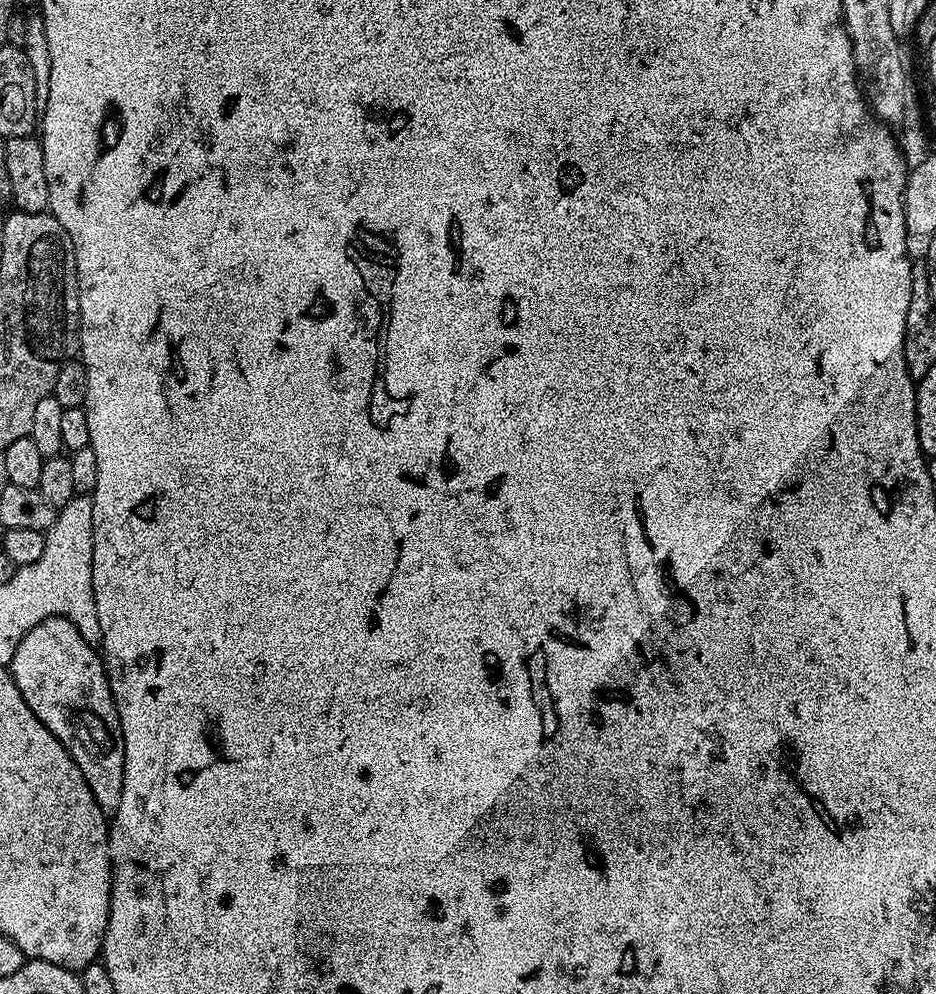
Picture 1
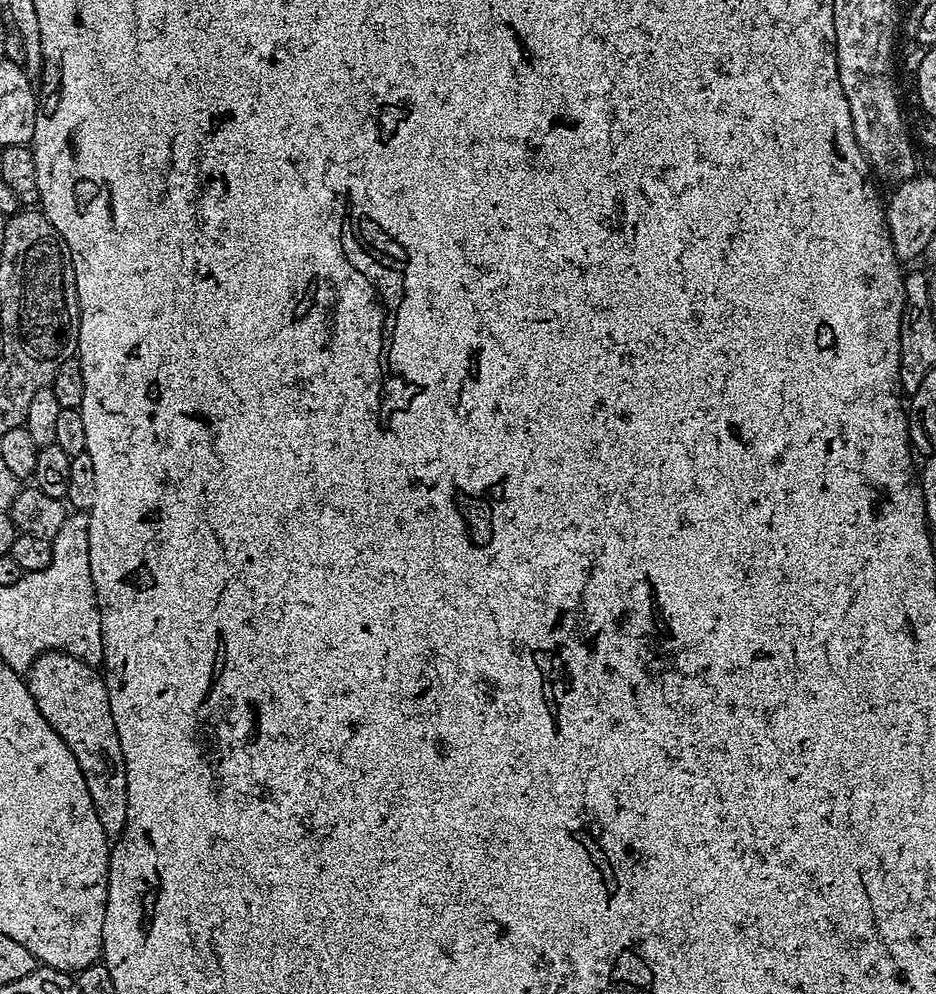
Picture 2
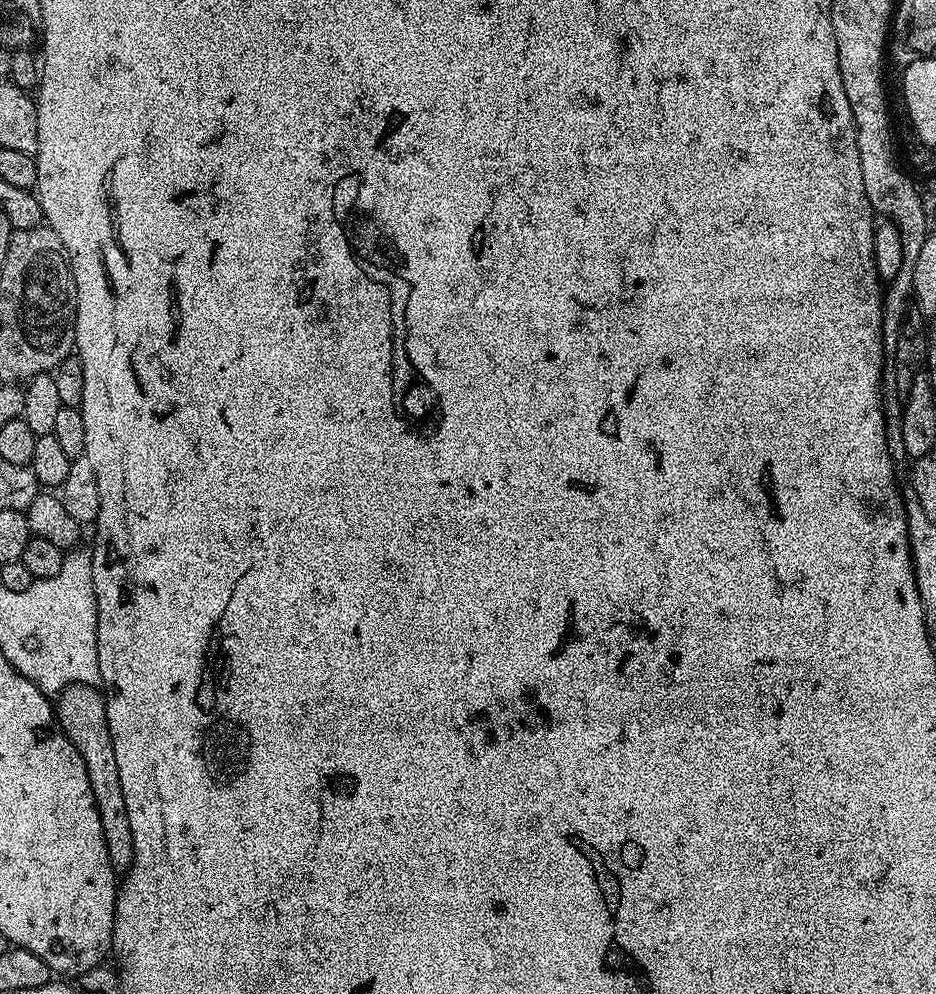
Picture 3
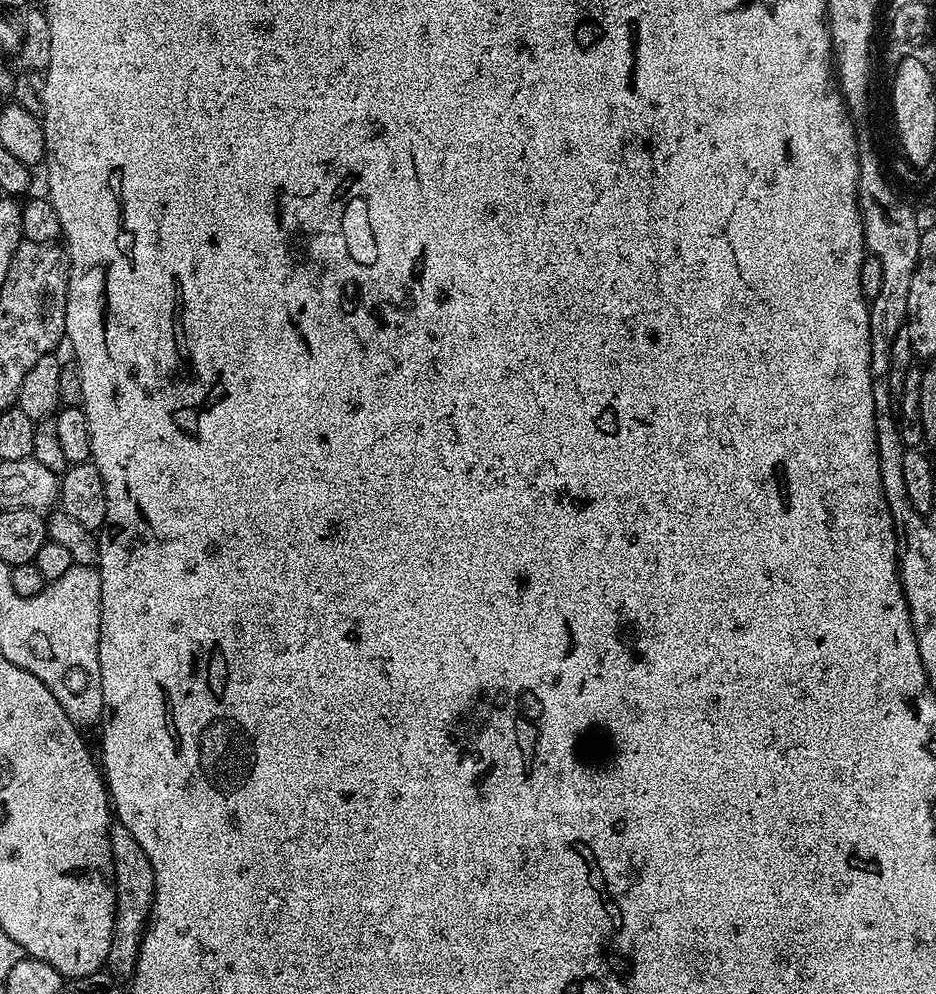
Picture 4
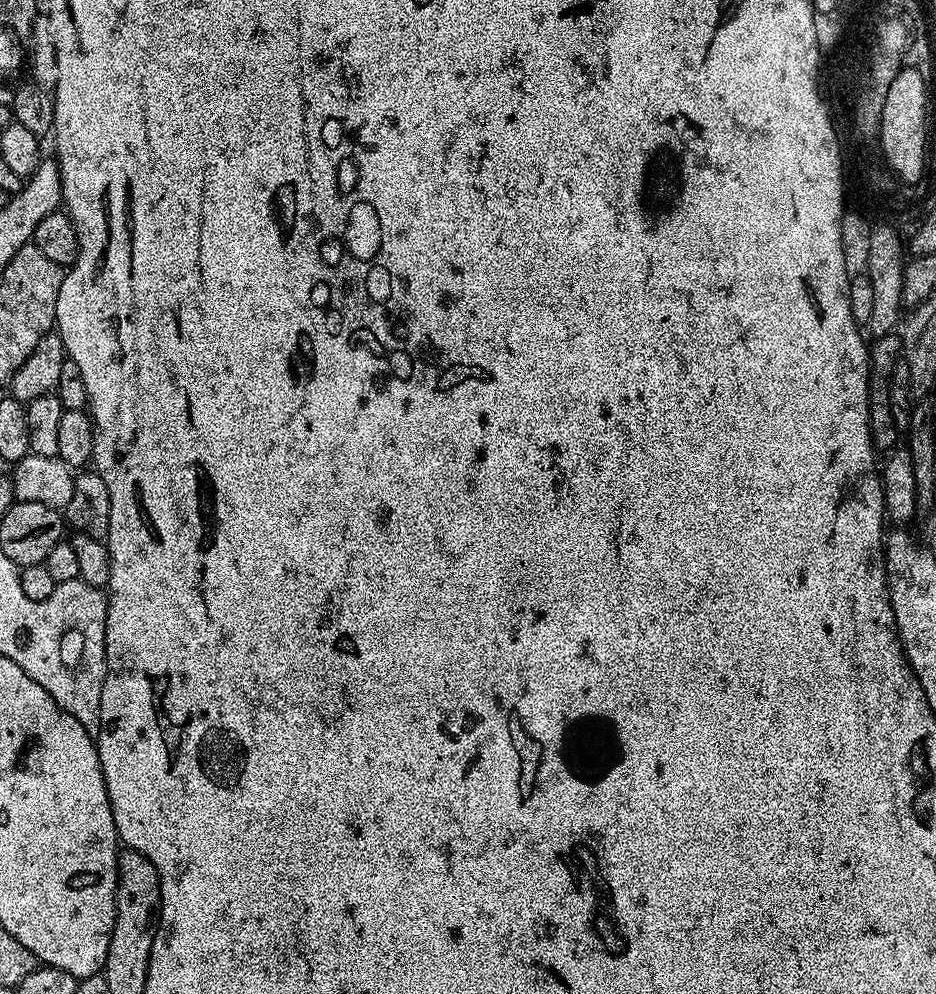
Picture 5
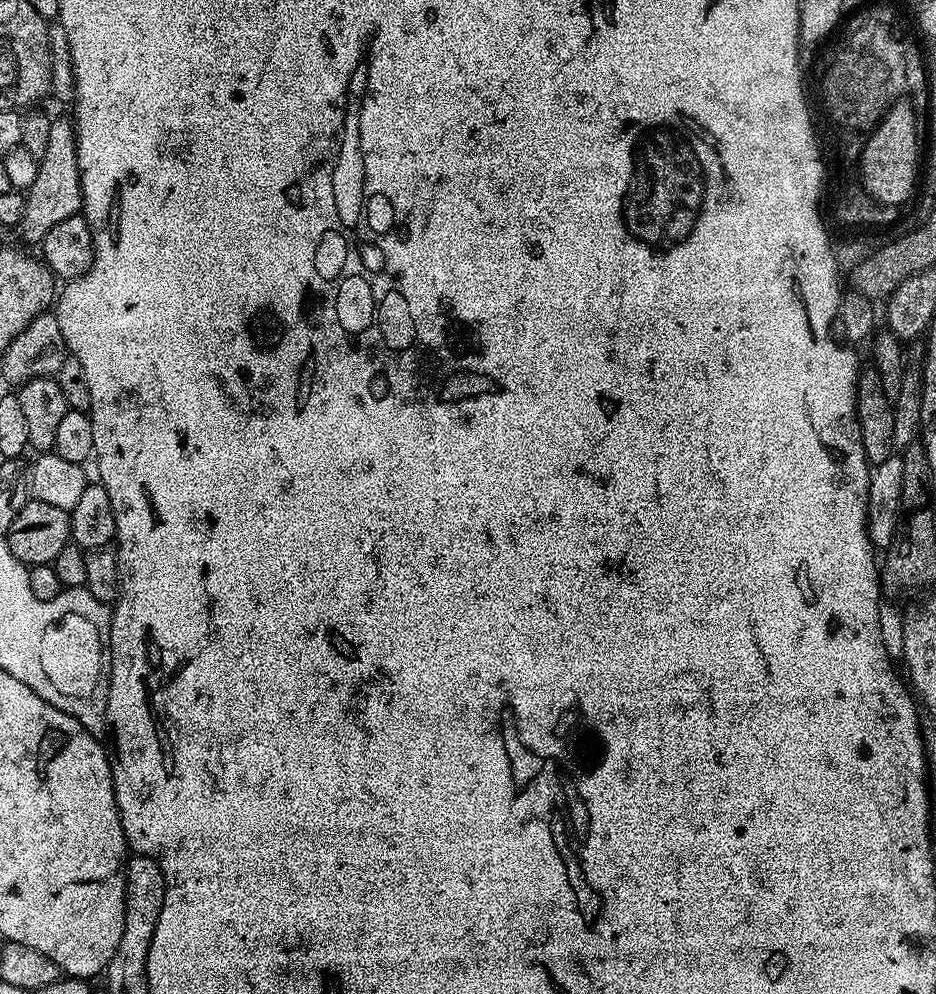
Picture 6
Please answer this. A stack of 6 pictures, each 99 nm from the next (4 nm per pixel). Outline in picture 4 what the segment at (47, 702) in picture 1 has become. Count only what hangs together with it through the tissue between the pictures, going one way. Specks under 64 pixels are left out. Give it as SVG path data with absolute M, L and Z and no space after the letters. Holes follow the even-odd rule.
M119 822L113 823L110 830L110 854L116 887L116 917L106 968L117 978L128 978L136 970L140 943L148 926L148 917L152 915L152 899L156 883L150 858L146 858L146 850L138 846L134 834L130 834L130 830L126 830L126 826L122 826Z

